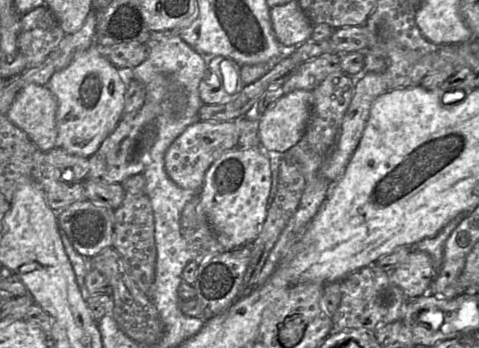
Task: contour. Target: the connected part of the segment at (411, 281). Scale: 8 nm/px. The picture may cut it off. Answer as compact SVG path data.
M411 251L405 261L392 273L386 273L389 280L398 286L406 298L416 298L428 293L435 278L432 259L422 251Z

